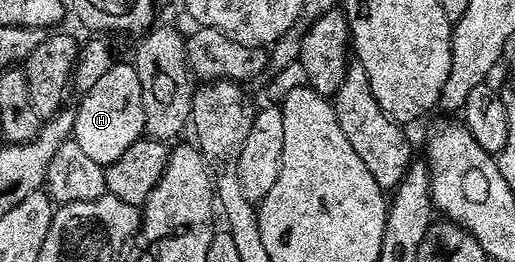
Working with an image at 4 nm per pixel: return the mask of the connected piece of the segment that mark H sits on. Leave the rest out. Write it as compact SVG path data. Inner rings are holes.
M114 61L109 71L88 86L81 98L81 103L75 106L77 115L73 125L72 141L83 148L86 156L98 162L100 166L110 166L131 144L145 134L142 89L139 75L133 64L128 61Z

